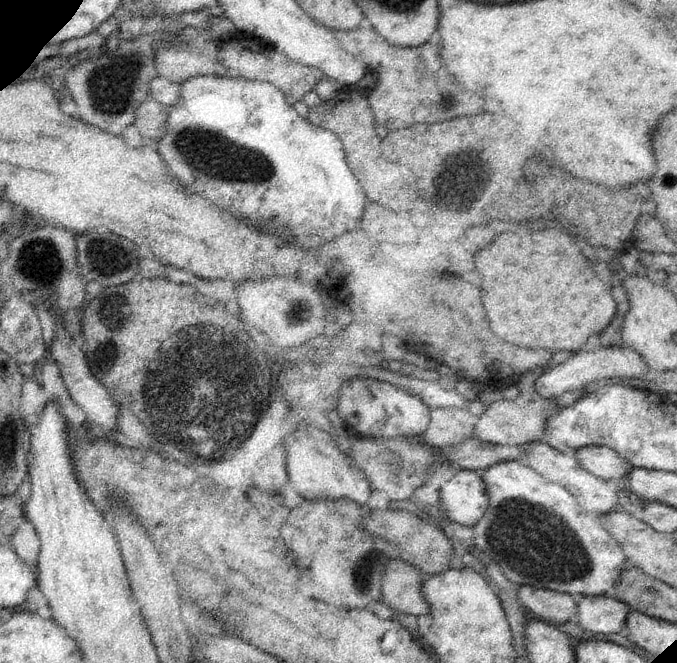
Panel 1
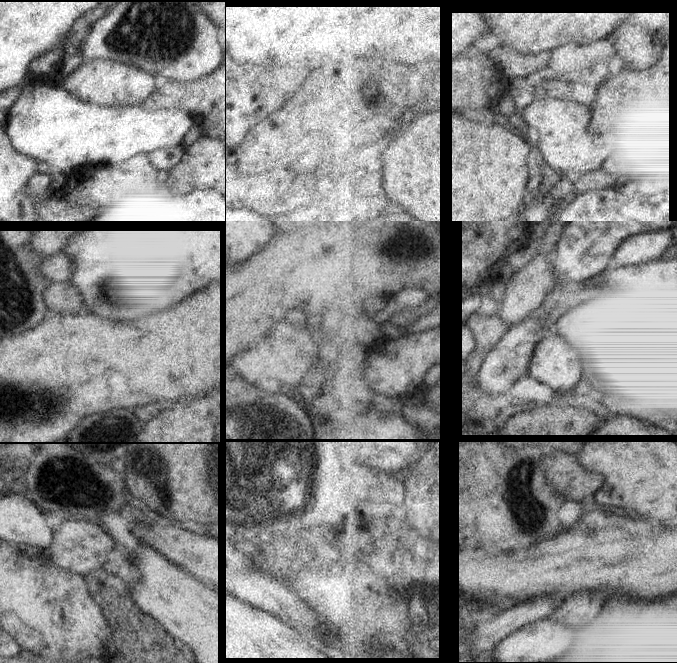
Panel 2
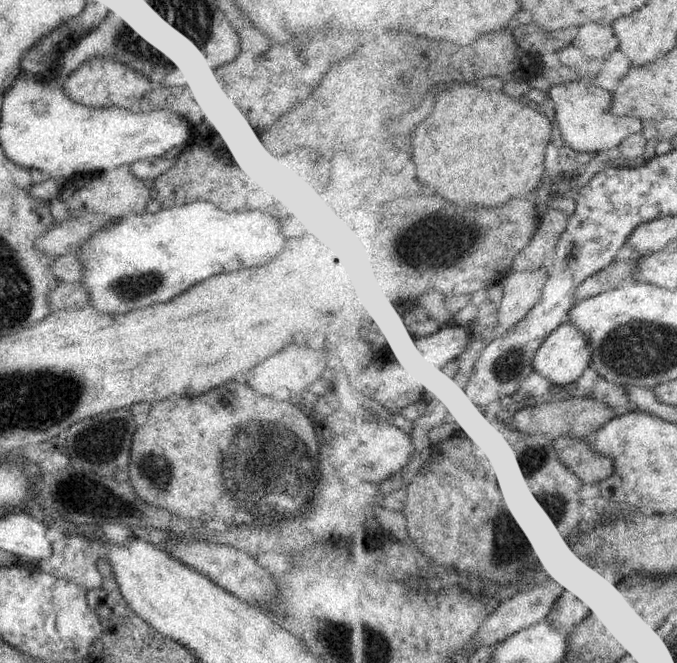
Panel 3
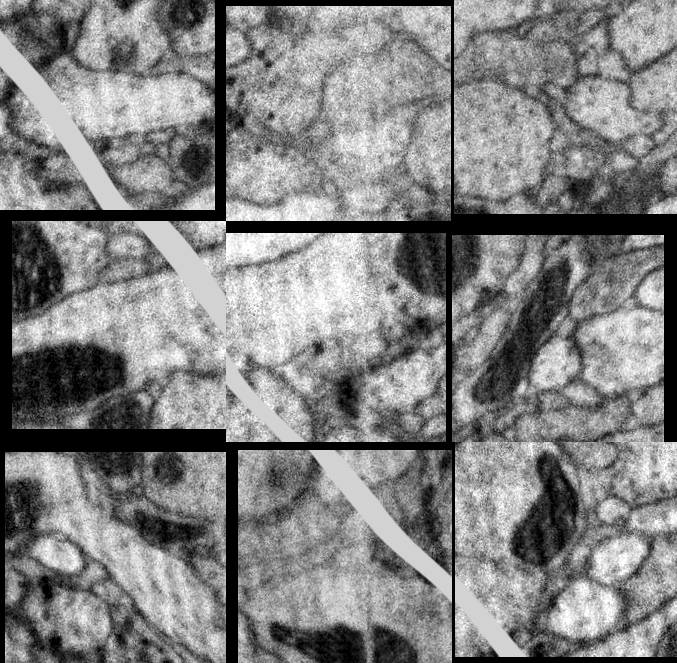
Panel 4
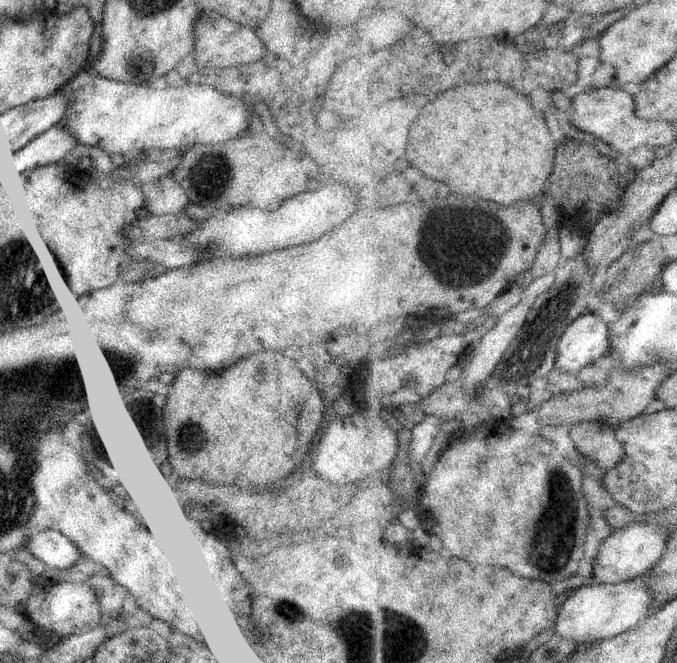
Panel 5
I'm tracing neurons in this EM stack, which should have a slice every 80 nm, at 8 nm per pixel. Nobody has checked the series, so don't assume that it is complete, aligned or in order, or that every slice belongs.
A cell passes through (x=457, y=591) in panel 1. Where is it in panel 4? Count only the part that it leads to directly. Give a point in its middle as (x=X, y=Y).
(x=667, y=453)

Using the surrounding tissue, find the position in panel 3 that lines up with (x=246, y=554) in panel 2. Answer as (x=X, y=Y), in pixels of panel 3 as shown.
(x=257, y=560)

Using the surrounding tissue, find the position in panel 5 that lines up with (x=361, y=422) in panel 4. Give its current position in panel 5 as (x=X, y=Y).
(x=369, y=413)

